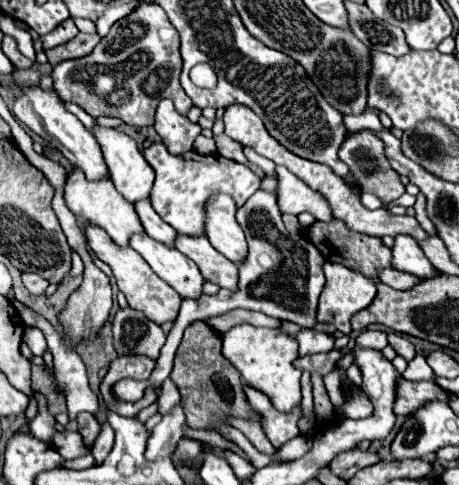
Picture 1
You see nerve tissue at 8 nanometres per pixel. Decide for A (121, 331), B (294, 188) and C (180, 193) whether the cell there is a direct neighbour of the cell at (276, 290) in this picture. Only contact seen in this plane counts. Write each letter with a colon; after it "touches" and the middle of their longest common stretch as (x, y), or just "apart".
A: touches (161, 348)
B: touches (277, 204)
C: touches (250, 197)

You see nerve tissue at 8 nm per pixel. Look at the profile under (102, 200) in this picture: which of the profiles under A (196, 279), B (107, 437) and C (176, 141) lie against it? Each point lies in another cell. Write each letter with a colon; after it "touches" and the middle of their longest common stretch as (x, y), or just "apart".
A: touches (132, 235)
B: apart
C: apart

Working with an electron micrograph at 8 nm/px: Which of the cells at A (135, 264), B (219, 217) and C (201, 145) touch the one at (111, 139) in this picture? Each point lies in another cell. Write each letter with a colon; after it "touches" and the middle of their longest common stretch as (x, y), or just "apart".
A: apart
B: apart
C: apart

